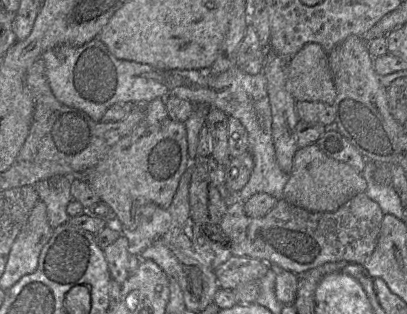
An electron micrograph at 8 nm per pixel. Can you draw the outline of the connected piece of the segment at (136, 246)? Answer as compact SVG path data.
M191 160L180 178L171 204L161 208L154 203L142 207L139 224L134 230L122 228L118 223L117 231L128 240L128 253L140 256L157 239L173 229L184 229L190 223L189 185L194 169Z

